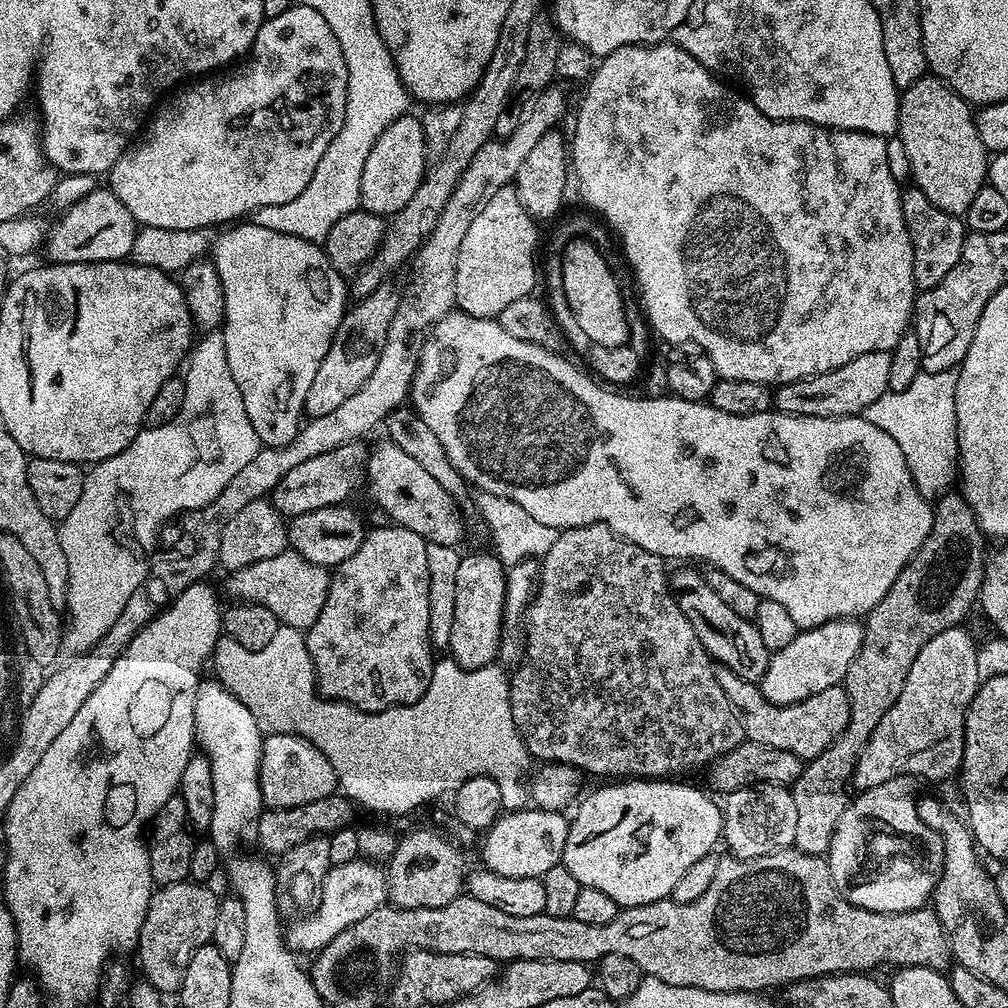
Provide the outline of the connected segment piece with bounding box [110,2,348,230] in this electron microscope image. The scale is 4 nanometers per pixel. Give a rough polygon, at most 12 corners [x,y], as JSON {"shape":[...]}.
{"shape":[[296,2],[245,72],[173,91],[110,173],[137,225],[290,202],[346,118]]}

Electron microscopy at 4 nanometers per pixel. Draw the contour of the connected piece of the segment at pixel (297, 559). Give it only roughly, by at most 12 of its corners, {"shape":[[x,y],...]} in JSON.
{"shape":[[286,550],[228,572],[233,601],[306,630],[330,572]]}

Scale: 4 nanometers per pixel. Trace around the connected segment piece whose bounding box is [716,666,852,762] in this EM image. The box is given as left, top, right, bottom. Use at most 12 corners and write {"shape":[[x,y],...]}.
{"shape":[[717,667],[745,737],[805,762],[844,733],[842,686],[775,704]]}

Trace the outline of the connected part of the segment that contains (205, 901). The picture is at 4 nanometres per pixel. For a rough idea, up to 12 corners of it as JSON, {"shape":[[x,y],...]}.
{"shape":[[204,882],[157,887],[138,941],[143,979],[179,989],[211,941],[221,897]]}

